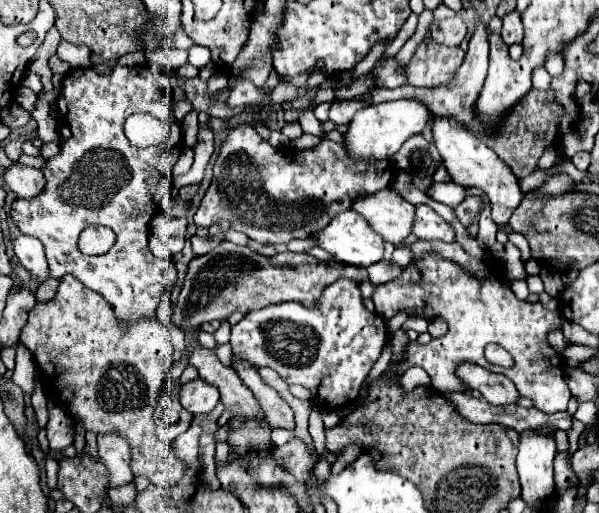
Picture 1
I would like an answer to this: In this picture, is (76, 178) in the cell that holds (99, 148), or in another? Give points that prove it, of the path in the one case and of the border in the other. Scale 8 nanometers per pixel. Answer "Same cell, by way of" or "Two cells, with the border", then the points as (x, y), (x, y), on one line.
Same cell, by way of (90, 164)

